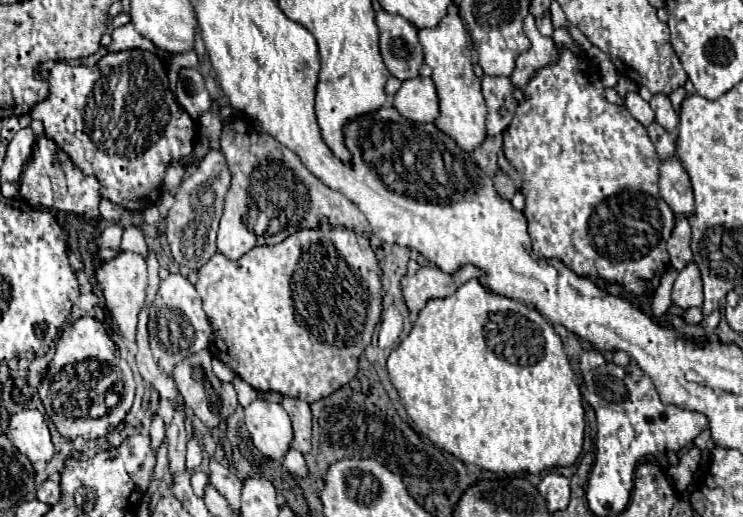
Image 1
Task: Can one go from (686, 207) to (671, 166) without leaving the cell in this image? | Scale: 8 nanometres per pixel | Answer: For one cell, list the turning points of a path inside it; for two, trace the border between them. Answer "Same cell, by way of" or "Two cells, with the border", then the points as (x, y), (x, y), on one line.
Same cell, by way of (667, 196)

